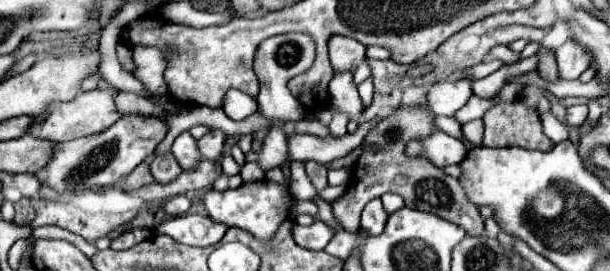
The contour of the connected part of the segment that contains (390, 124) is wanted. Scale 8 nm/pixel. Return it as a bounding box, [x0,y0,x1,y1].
[332,102,484,236]

